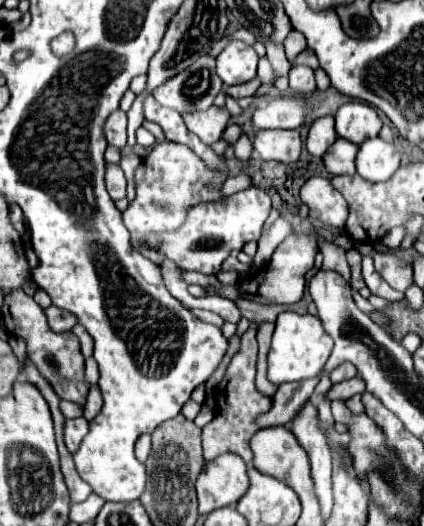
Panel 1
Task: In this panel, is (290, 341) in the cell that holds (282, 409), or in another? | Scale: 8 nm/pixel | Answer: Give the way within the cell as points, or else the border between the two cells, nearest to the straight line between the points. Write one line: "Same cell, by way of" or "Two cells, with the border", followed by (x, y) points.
Two cells, with the border (277, 387), (285, 383), (307, 380), (313, 377), (318, 377), (320, 375)

